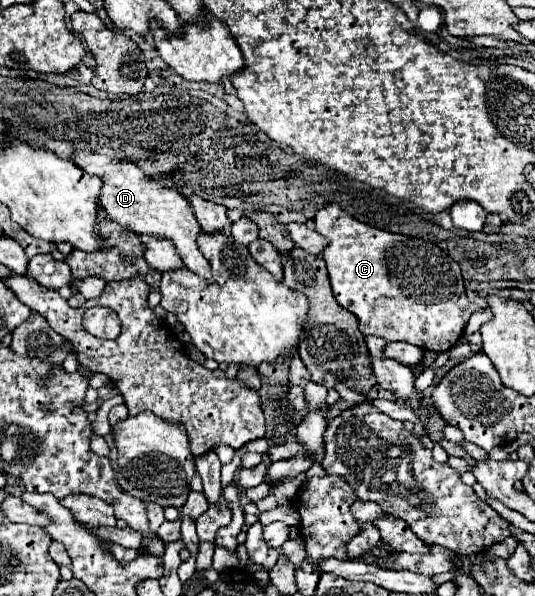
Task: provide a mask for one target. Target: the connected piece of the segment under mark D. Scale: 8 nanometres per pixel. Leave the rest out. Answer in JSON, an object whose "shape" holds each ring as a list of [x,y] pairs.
{"shape":[[[82,149],[82,151],[74,153],[74,163],[78,163],[82,169],[88,169],[94,175],[98,175],[104,181],[102,193],[100,193],[100,205],[106,209],[106,213],[108,213],[108,217],[112,217],[112,221],[118,221],[122,227],[130,229],[136,235],[138,233],[154,235],[154,237],[172,241],[180,259],[192,273],[204,277],[206,281],[212,279],[210,263],[198,249],[198,235],[200,235],[202,227],[198,225],[194,211],[190,209],[190,203],[186,197],[158,185],[130,161],[118,161],[118,159],[110,159],[110,157]]]}

